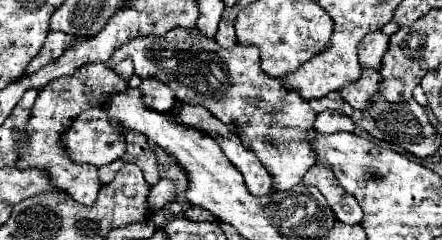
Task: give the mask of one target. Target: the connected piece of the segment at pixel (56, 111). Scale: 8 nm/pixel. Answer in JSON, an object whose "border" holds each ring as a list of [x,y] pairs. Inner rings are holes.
{"border":[[[104,63],[84,65],[72,77],[60,77],[60,79],[54,79],[50,85],[46,85],[34,101],[30,121],[26,125],[26,139],[20,145],[16,169],[46,171],[54,187],[58,187],[60,191],[66,191],[70,197],[74,197],[82,205],[92,205],[102,187],[98,181],[98,169],[88,163],[78,165],[70,161],[70,157],[66,157],[66,149],[58,145],[58,137],[62,137],[62,129],[66,129],[66,125],[74,121],[74,117],[78,117],[82,111],[90,107],[100,107],[106,101],[106,97],[110,97],[112,91],[120,91],[120,89],[128,89],[128,83],[122,81],[122,77],[118,77]]]}

